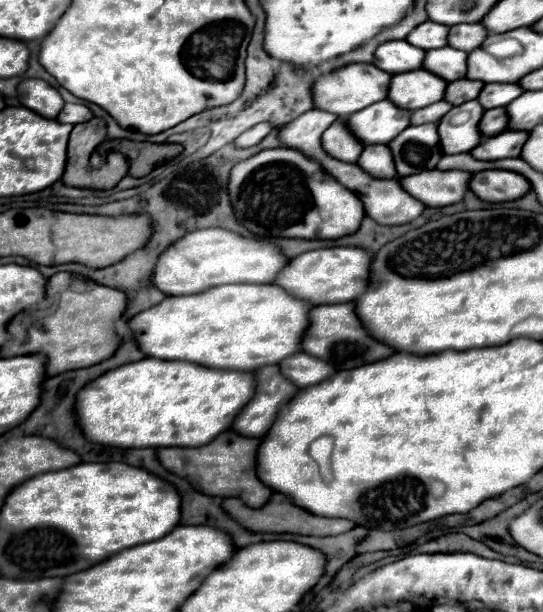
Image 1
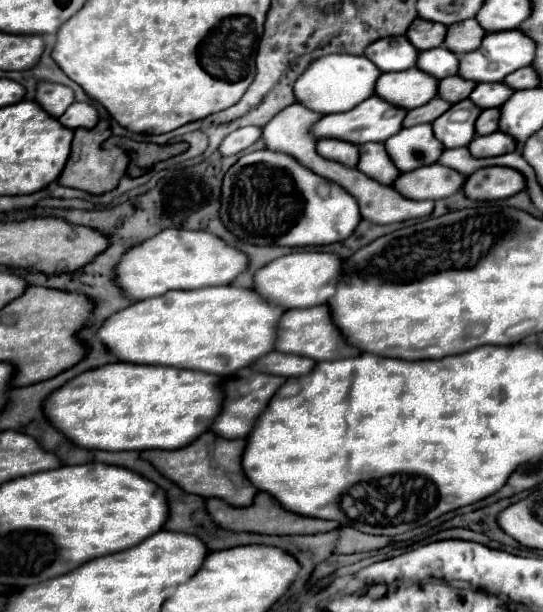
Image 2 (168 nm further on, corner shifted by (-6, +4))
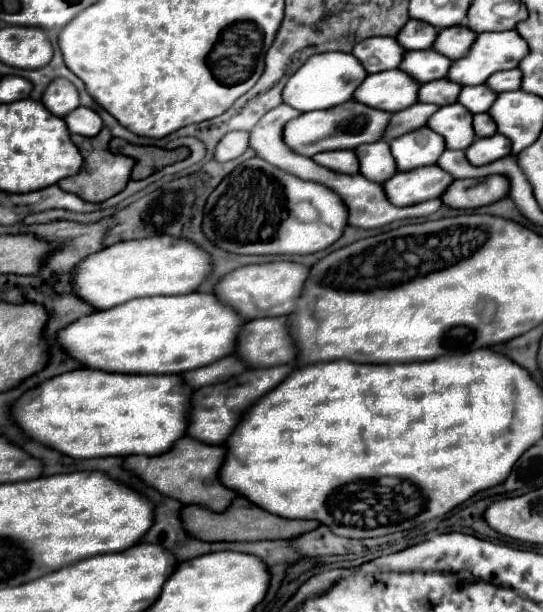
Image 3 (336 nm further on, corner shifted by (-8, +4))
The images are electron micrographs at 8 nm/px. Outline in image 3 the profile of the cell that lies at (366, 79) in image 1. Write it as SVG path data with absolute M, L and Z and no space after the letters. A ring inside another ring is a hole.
M342 52L316 54L316 56L310 56L298 68L298 72L288 80L288 84L284 88L284 102L296 110L300 108L300 112L334 108L334 106L340 106L340 104L352 100L356 88L364 82L366 76L368 74L364 72L364 66L352 54L342 54Z

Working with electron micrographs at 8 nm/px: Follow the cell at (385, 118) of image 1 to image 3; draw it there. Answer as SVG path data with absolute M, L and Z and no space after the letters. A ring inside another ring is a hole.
M350 100L346 104L340 104L336 108L328 110L316 110L316 112L304 112L302 116L290 120L284 126L284 142L302 156L314 156L318 152L326 150L354 150L360 144L382 140L384 128L388 126L390 112L370 108L366 104L360 104L356 100Z

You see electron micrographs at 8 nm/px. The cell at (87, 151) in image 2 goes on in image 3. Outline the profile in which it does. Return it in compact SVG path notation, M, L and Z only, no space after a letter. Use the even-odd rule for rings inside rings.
M102 128L98 136L94 136L92 140L88 140L86 136L72 136L72 142L76 144L76 148L80 150L80 154L84 156L84 164L80 168L80 172L76 176L64 178L58 182L58 186L66 192L74 192L78 196L82 196L82 200L88 202L104 202L108 198L112 198L114 194L122 192L124 186L130 180L130 172L134 166L134 160L130 156L120 156L120 154L112 154L108 150L108 142L110 142L110 130Z

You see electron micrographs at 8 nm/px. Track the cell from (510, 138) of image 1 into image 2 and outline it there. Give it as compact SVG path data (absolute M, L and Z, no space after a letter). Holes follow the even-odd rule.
M494 132L490 136L476 136L470 142L470 154L474 158L490 158L490 156L502 156L506 152L514 152L516 142L504 134L504 132Z

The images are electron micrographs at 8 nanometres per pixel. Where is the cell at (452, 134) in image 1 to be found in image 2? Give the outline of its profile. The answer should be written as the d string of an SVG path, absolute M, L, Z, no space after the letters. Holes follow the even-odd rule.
M462 100L458 104L454 104L448 112L444 112L438 120L434 120L432 128L434 128L434 136L444 144L444 148L460 148L460 146L468 146L470 140L476 136L474 132L474 122L480 116L480 108L474 106L470 100ZM466 108L470 112L468 120L464 122L456 122L450 120L450 110L462 110Z

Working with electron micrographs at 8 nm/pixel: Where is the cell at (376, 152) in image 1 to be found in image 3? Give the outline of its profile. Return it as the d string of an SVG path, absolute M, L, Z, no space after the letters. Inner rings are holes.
M384 140L372 142L372 144L362 144L354 152L360 162L360 174L372 182L384 184L398 172L396 164L392 160L392 154L390 154L390 146Z

